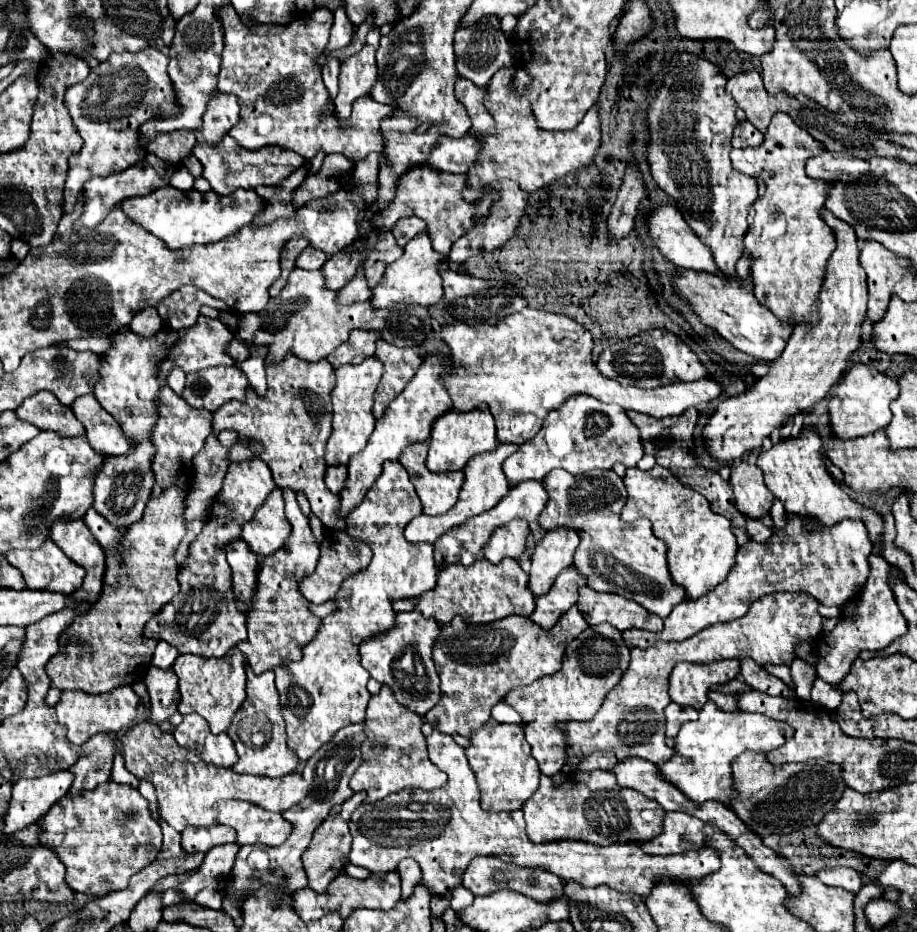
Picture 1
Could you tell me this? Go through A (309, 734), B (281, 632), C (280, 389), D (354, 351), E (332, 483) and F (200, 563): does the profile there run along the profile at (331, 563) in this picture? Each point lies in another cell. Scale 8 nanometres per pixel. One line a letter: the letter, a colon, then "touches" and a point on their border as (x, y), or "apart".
A: touches (358, 570)
B: touches (307, 575)
C: touches (336, 531)
D: apart
E: apart
F: apart

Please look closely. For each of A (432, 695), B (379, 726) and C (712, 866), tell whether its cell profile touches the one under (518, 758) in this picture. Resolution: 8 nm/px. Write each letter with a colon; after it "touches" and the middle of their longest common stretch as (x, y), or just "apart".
A: apart
B: apart
C: touches (480, 792)

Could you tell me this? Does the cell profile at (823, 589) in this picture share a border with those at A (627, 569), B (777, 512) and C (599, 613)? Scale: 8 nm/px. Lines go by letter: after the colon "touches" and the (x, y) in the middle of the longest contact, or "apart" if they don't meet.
A: touches (674, 606)
B: touches (784, 524)
C: touches (645, 629)

